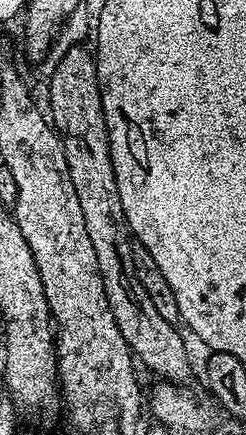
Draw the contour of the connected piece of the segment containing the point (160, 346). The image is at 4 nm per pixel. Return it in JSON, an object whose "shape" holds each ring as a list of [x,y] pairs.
{"shape":[[[75,47],[68,50],[62,57],[57,58],[54,74],[50,77],[50,113],[48,109],[48,117],[52,122],[53,128],[59,137],[62,138],[62,146],[64,147],[64,159],[68,159],[68,167],[72,175],[72,191],[76,191],[76,199],[80,199],[80,211],[84,214],[84,231],[88,235],[88,239],[92,239],[92,248],[96,250],[96,263],[100,263],[100,279],[104,283],[104,295],[108,299],[108,307],[112,307],[112,319],[116,319],[116,327],[120,327],[120,335],[124,335],[124,339],[128,343],[130,352],[134,354],[139,362],[142,361],[151,369],[152,372],[166,383],[186,383],[190,377],[190,353],[186,350],[186,341],[177,332],[175,326],[170,325],[166,319],[161,318],[156,312],[156,307],[152,307],[152,303],[148,303],[144,297],[144,287],[140,287],[140,279],[136,279],[136,271],[138,268],[134,265],[134,245],[132,244],[132,234],[129,225],[126,224],[126,216],[124,215],[124,207],[122,206],[122,196],[116,191],[116,175],[114,174],[114,157],[110,154],[110,136],[106,130],[106,110],[102,107],[102,87],[98,83],[98,66],[96,57],[93,52],[90,53],[85,47]]]}

